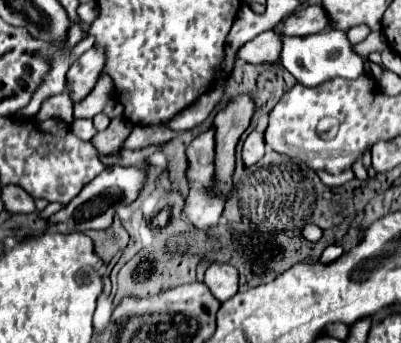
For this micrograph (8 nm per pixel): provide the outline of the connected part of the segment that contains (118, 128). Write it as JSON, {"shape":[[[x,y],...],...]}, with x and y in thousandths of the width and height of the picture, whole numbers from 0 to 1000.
{"shape":[[[299,338],[277,350],[274,367],[259,385],[244,385],[229,408],[229,420],[239,426],[239,437],[249,443],[249,455],[279,455],[279,449],[299,449],[304,437],[304,414],[329,385],[334,362],[314,341]]]}

